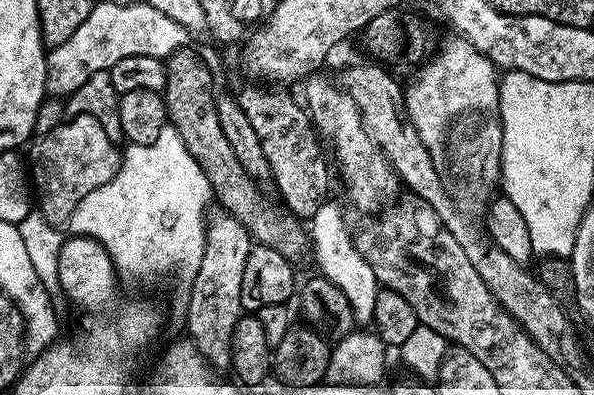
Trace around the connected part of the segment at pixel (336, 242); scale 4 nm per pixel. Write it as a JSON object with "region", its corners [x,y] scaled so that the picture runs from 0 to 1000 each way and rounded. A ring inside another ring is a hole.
{"region":[[[549,514],[530,534],[524,552],[524,641],[534,648],[539,699],[549,701],[577,747],[584,747],[584,767],[591,767],[594,810],[603,825],[614,828],[626,815],[631,787],[631,747],[638,729],[633,689],[620,671],[618,658],[599,630],[591,572],[581,562],[574,529],[562,514]]]}

